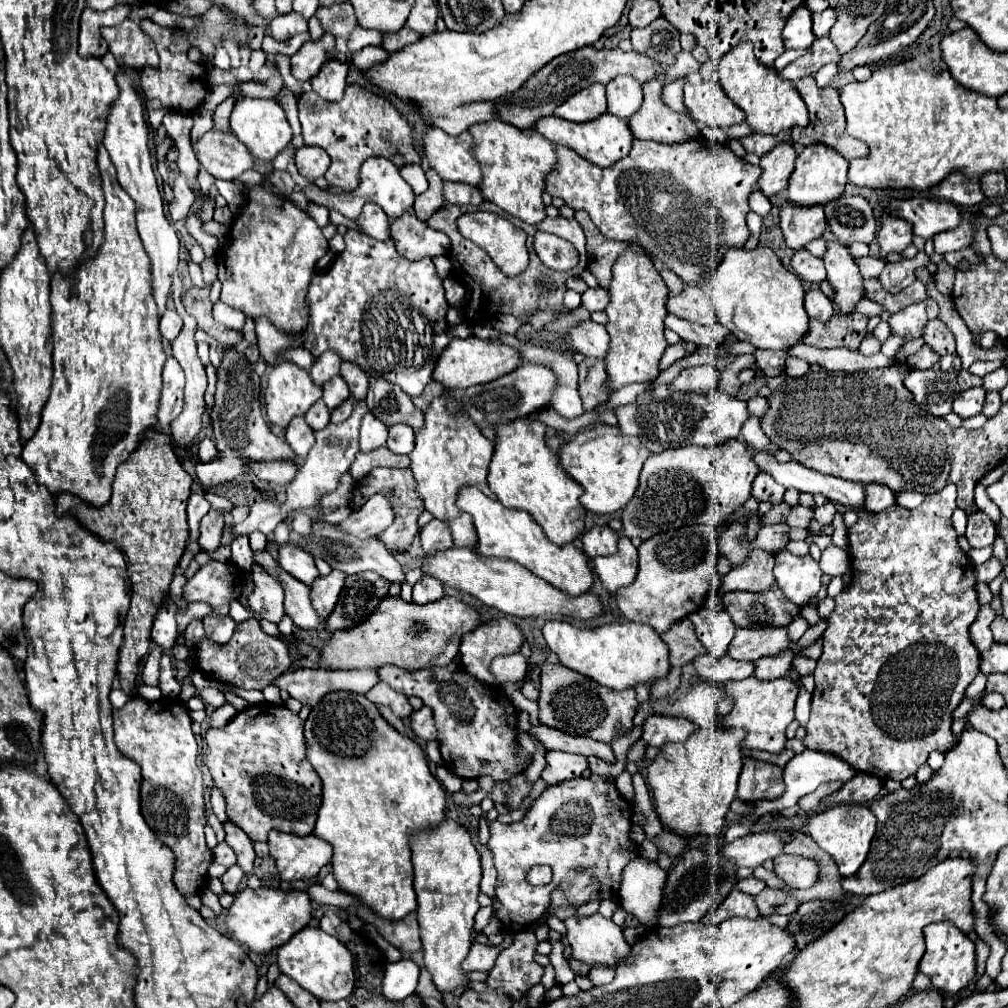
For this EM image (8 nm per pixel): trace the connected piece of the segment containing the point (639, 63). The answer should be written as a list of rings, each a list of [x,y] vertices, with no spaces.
[[[586,46],[586,48],[580,48],[576,52],[568,52],[568,54],[556,56],[554,62],[546,64],[534,76],[530,76],[530,80],[526,80],[526,84],[522,88],[518,88],[518,92],[508,94],[510,100],[514,100],[514,104],[510,104],[510,108],[506,108],[506,112],[502,112],[500,120],[516,126],[518,130],[528,130],[528,128],[534,128],[534,124],[540,118],[552,116],[554,108],[560,106],[562,102],[566,102],[572,94],[580,92],[582,88],[586,88],[586,86],[590,86],[594,82],[608,84],[612,78],[616,78],[620,74],[630,74],[638,82],[652,80],[658,74],[664,74],[666,80],[676,80],[676,78],[684,78],[684,76],[688,76],[692,72],[698,72],[698,70],[700,70],[700,64],[694,60],[694,56],[690,52],[678,52],[674,66],[660,68],[648,56],[638,54],[634,50],[632,52],[622,52],[620,48],[596,50],[592,46]]]

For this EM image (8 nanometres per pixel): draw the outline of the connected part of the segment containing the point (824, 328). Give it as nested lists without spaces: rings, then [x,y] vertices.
[[[834,314],[828,322],[810,320],[810,332],[804,336],[802,342],[814,348],[848,346],[850,350],[858,350],[862,336],[866,336],[866,326],[868,316],[864,314]]]

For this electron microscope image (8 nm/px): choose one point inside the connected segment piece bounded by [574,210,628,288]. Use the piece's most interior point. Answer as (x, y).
(602, 253)

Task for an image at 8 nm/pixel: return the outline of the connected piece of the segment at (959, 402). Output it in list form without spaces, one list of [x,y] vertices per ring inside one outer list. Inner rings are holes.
[[[982,386],[964,390],[964,392],[960,392],[960,396],[954,400],[952,410],[954,410],[960,418],[976,416],[976,414],[980,414],[980,410],[982,410],[982,406],[984,406],[984,396],[986,396],[986,390],[984,390]]]

